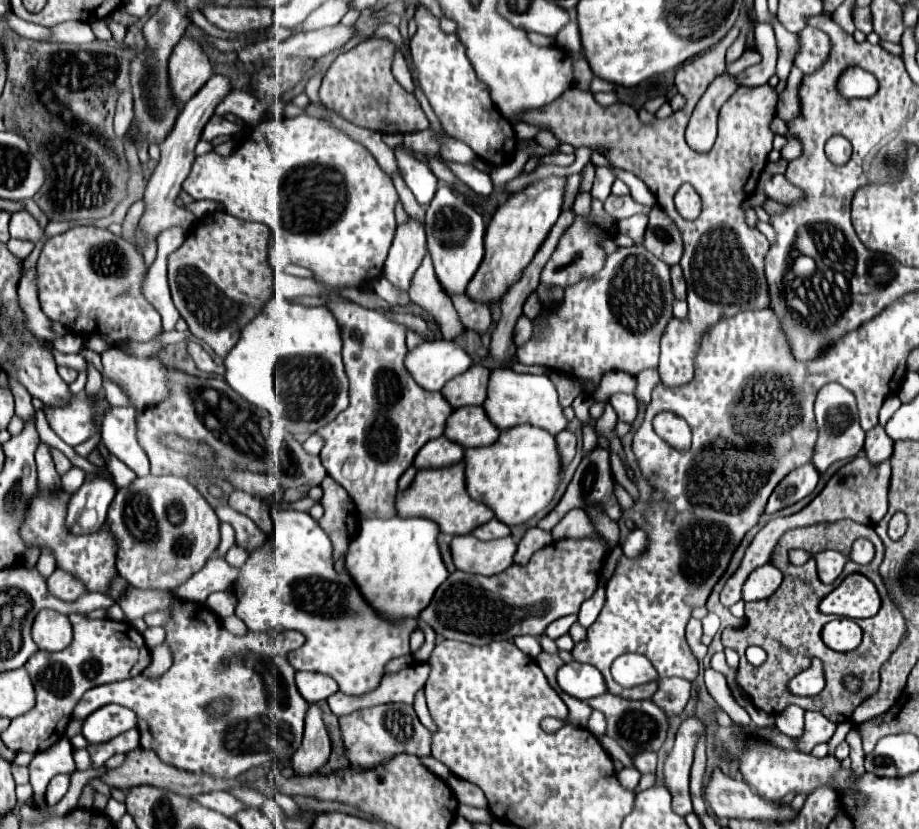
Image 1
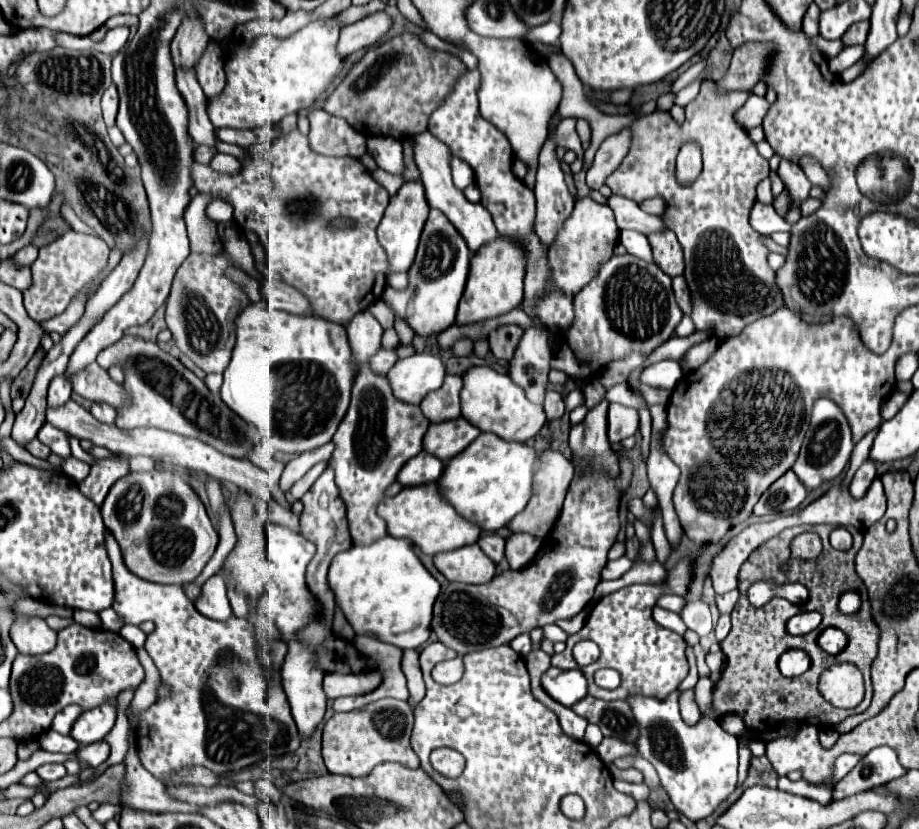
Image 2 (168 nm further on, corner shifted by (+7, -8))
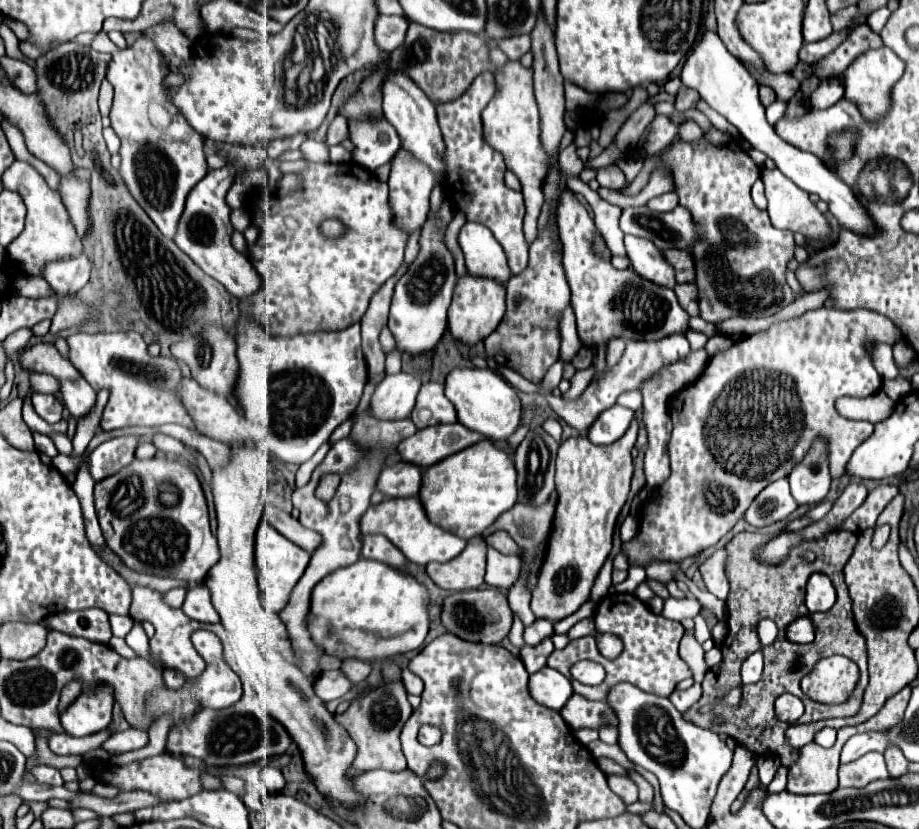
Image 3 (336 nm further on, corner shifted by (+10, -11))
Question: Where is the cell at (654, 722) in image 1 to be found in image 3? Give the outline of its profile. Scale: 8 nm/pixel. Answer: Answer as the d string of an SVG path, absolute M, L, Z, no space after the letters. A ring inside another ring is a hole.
M573 694L565 708L561 708L563 720L573 728L593 728L599 730L601 726L617 726L619 720L615 710L609 708L607 702L589 702L587 698Z

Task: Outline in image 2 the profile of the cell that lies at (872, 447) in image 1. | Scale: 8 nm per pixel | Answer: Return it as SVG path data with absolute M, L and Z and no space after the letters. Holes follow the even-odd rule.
M866 459L866 461L864 461L860 467L858 467L858 471L854 473L854 479L852 479L850 487L848 487L850 495L852 495L854 499L860 499L860 497L862 497L862 495L868 491L870 483L874 481L874 477L876 477L874 463L872 463L870 459Z

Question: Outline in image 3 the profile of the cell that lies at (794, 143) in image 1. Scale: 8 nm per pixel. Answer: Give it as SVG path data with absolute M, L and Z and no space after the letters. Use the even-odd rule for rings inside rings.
M765 168L761 172L761 180L765 184L765 194L767 194L767 200L769 200L767 212L769 212L769 218L771 218L775 228L799 232L803 236L817 238L817 240L827 240L829 238L831 228L829 228L827 218L809 200L809 194L805 194L801 188L797 188L785 174L781 174L781 170L777 170L777 168L775 170L767 170Z

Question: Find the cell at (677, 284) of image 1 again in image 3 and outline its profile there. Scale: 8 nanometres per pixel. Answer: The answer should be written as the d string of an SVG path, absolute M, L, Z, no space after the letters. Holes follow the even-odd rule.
M677 284L675 286L675 294L679 298L681 308L689 316L699 316L699 308L697 308L697 288L695 288L695 284Z

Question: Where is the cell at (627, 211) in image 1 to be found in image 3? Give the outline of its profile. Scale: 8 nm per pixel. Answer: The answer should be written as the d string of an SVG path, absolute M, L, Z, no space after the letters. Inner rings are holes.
M647 206L623 208L619 226L625 234L651 240L659 250L687 250L693 238L697 238L697 232L693 230L693 218L683 206L663 214L651 212Z

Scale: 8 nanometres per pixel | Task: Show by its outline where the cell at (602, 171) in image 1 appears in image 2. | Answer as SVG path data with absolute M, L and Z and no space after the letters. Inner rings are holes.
M628 127L604 139L600 149L596 151L592 167L586 173L586 183L590 189L600 189L604 185L606 177L620 165L620 161L624 159L624 153L628 153L630 143L632 139L628 137Z

